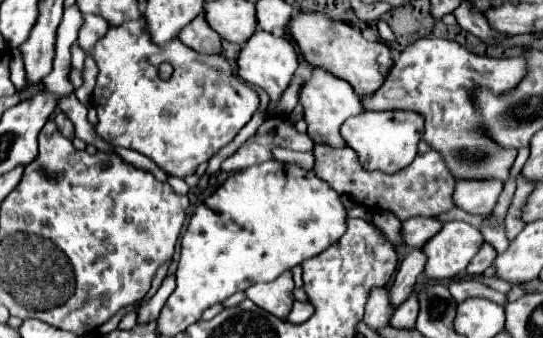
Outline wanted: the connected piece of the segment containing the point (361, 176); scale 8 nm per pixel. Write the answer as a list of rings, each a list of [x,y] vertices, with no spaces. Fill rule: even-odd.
[[[316,143],[314,145],[314,173],[326,181],[336,193],[352,197],[356,203],[372,209],[386,209],[392,211],[400,221],[406,221],[410,217],[436,217],[450,209],[454,209],[452,201],[452,189],[456,187],[456,177],[448,173],[448,167],[444,165],[444,159],[436,151],[428,151],[418,155],[408,167],[400,169],[398,173],[382,173],[382,171],[366,171],[360,167],[356,153],[350,147],[338,149],[330,145]]]

